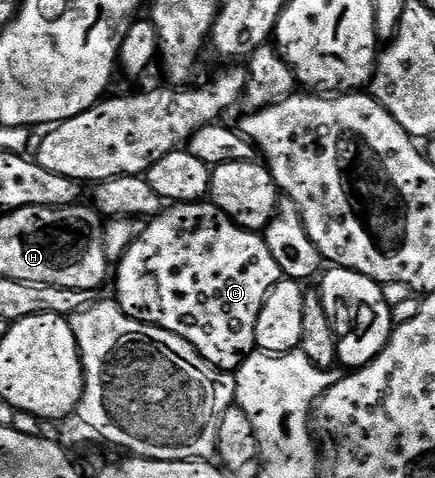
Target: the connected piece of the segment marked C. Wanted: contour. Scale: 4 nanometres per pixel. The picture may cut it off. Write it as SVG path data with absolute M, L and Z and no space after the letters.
M210 200L201 202L176 202L168 205L166 208L160 209L154 218L147 222L145 232L141 232L141 236L137 236L137 240L129 248L129 252L125 252L125 256L120 258L117 263L117 269L114 271L113 282L115 278L115 294L119 306L130 318L136 318L142 322L148 322L150 326L160 326L169 332L173 332L177 336L181 336L189 344L193 344L193 348L200 354L210 366L215 366L218 370L224 372L234 372L238 370L239 365L247 358L252 350L256 349L255 337L257 336L257 316L261 316L261 308L265 304L265 300L278 282L283 281L283 273L277 264L277 260L273 260L273 252L269 252L267 247L267 239L262 233L254 230L246 230L244 226L238 226L235 219L229 217L222 208L216 206Z

